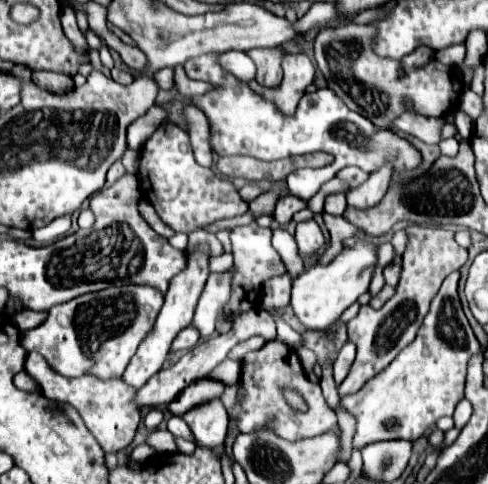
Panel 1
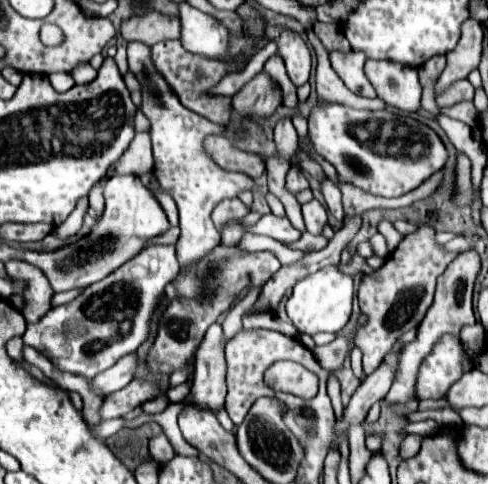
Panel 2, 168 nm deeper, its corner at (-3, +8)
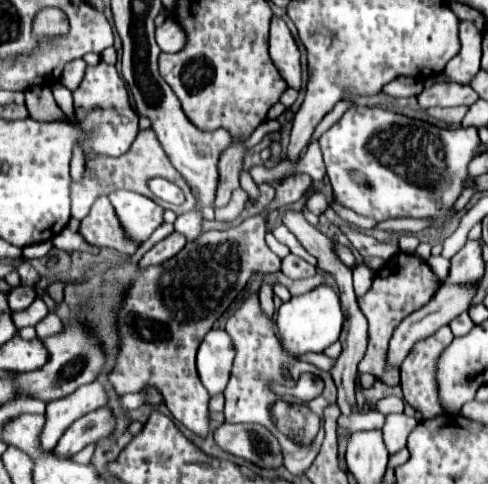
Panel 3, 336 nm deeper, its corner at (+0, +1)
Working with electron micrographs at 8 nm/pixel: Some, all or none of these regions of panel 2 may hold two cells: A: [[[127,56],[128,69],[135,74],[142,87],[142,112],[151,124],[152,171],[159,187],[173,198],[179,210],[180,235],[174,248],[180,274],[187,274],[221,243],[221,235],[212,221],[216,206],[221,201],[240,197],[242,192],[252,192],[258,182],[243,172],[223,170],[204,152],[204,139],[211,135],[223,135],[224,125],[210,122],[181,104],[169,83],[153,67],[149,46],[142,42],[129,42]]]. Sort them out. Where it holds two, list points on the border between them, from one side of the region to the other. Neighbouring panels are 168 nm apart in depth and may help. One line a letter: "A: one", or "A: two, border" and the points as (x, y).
A: one

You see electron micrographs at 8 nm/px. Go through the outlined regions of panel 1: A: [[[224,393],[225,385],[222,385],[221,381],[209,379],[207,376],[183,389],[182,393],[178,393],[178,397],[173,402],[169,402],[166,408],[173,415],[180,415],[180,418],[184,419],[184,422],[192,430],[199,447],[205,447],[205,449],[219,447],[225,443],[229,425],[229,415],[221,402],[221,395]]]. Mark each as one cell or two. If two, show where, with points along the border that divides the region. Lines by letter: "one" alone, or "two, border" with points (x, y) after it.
A: two, border (220, 399), (212, 398), (207, 402), (199, 403), (180, 415)

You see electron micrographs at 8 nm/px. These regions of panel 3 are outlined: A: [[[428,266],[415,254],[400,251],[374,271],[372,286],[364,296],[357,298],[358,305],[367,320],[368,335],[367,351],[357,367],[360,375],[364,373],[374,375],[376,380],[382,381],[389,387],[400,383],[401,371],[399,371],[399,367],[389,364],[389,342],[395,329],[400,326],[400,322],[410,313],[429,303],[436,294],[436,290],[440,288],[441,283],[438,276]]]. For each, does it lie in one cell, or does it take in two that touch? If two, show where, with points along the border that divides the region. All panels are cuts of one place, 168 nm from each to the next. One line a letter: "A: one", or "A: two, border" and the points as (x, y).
A: one

